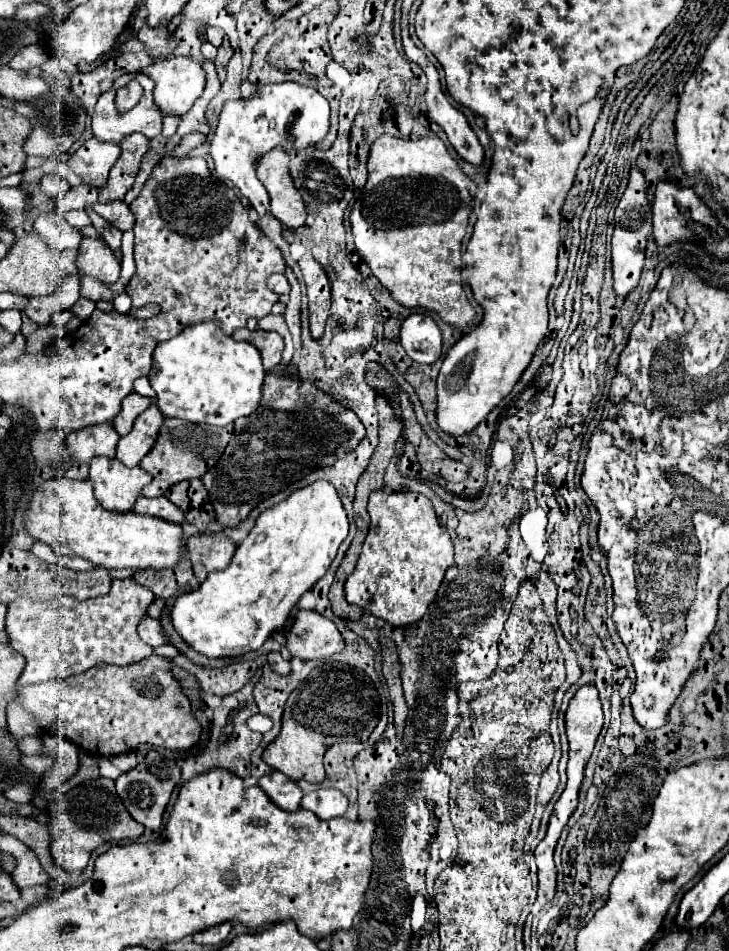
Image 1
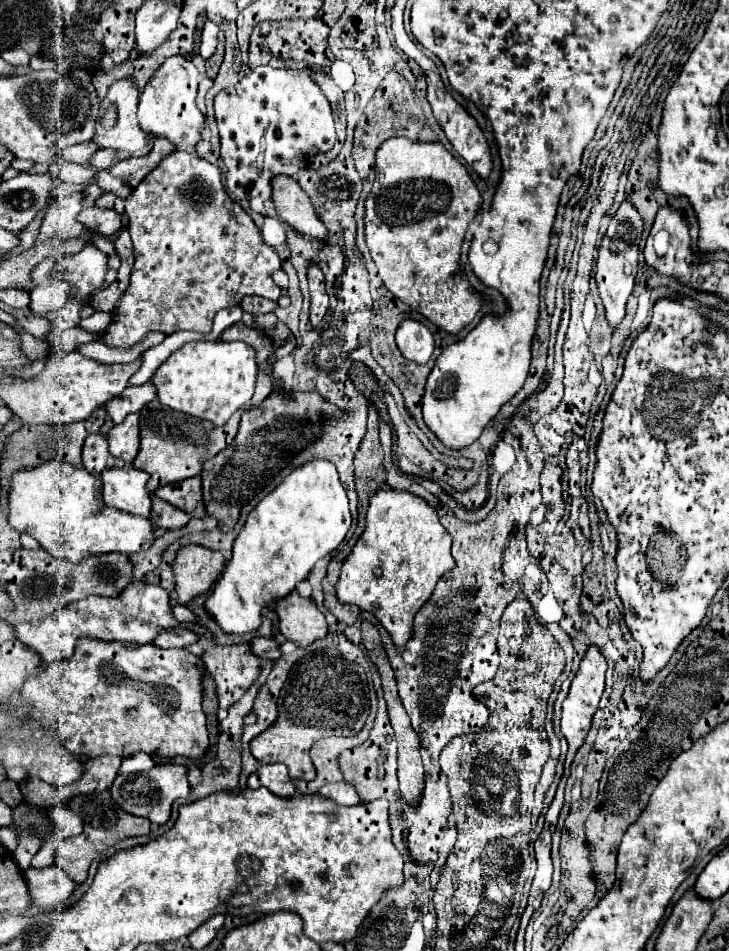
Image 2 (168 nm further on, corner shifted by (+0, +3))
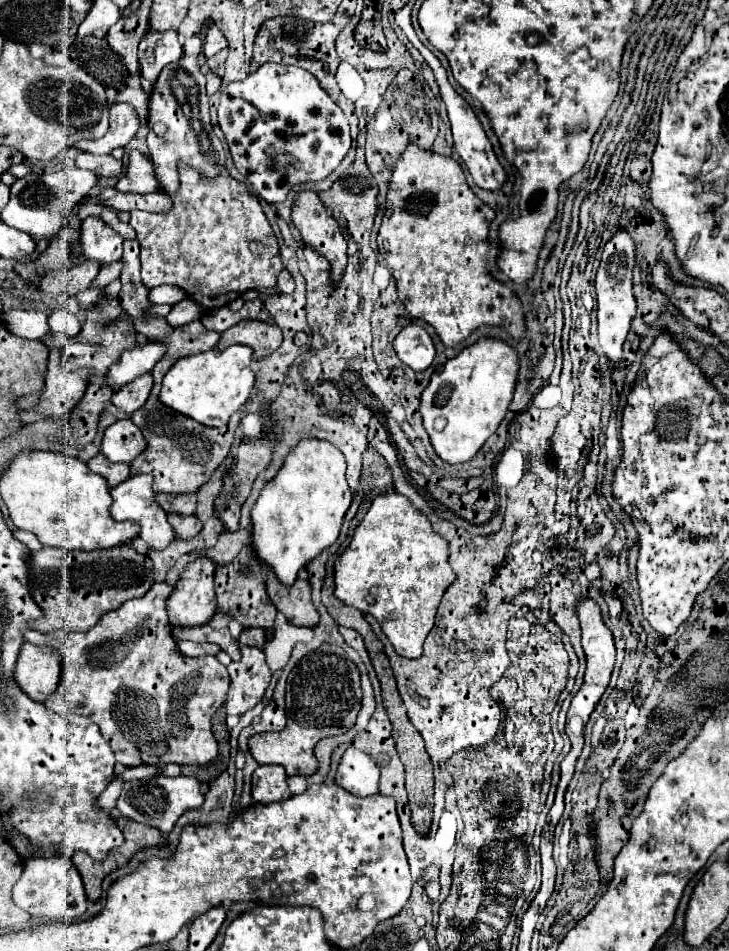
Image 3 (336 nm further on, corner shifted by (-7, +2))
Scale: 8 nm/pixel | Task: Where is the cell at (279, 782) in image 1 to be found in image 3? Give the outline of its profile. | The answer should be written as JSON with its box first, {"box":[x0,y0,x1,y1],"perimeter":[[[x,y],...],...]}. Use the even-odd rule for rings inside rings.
{"box":[251,766,291,804],"perimeter":[[[257,766],[253,772],[251,794],[253,800],[261,804],[287,800],[291,792],[287,790],[287,774],[283,772],[283,766]]]}

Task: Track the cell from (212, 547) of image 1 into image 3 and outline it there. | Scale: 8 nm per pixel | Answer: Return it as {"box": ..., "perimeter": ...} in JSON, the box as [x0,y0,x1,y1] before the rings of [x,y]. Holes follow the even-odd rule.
{"box":[167,558,217,626],"perimeter":[[[207,558],[193,560],[181,574],[173,594],[167,600],[171,626],[203,626],[215,614],[217,600],[213,590],[215,564]]]}

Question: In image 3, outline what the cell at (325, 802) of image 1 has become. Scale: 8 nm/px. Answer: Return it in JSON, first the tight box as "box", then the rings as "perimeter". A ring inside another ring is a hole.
{"box":[335,748,379,798],"perimeter":[[[349,748],[339,762],[335,782],[353,796],[365,798],[379,792],[379,774],[379,766],[371,756]]]}

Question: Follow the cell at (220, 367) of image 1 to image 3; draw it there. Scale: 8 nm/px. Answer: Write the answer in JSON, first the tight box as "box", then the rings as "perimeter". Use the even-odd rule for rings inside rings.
{"box":[159,346,255,428],"perimeter":[[[229,346],[223,352],[213,348],[181,358],[165,374],[159,400],[199,424],[219,428],[227,424],[229,416],[237,412],[249,398],[249,392],[255,384],[255,362],[251,360],[251,354],[253,352],[249,346]]]}

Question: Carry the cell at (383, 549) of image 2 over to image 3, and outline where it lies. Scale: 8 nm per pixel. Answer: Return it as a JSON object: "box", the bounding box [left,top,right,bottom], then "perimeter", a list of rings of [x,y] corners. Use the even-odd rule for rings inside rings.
{"box":[335,494,455,658],"perimeter":[[[381,494],[355,528],[351,544],[335,560],[335,598],[371,614],[397,654],[419,658],[423,642],[435,626],[439,602],[455,580],[447,558],[449,544],[433,532],[427,516],[403,494]]]}

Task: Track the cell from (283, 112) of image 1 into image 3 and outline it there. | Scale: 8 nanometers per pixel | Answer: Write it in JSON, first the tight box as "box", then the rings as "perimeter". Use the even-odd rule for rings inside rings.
{"box":[217,62,351,204],"perimeter":[[[267,62],[245,80],[231,82],[221,92],[217,116],[235,168],[251,186],[251,190],[269,204],[283,202],[295,184],[325,180],[351,148],[349,122],[343,110],[329,98],[313,74],[297,66]]]}

